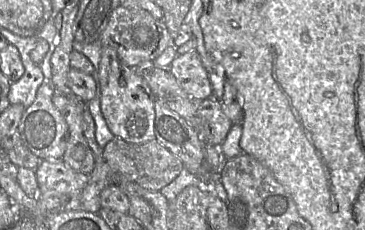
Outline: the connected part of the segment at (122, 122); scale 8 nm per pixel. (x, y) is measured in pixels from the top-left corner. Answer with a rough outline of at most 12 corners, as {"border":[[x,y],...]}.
{"border":[[102,46],[101,110],[114,136],[155,139],[155,98]]}

